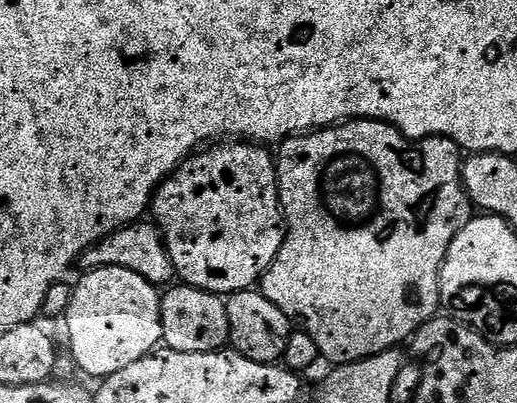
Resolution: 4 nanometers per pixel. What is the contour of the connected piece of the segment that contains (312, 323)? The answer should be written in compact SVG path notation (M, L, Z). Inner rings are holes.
M352 119L343 121L333 127L315 129L309 133L292 135L282 140L276 151L278 169L279 200L288 226L284 231L280 253L272 261L272 265L263 273L260 290L276 309L283 311L295 328L301 329L316 341L316 349L323 360L331 359L331 364L341 365L355 363L378 355L381 351L395 350L405 341L413 340L415 333L425 323L439 314L442 303L442 266L446 260L452 241L468 225L472 218L472 204L466 195L466 187L462 184L463 156L458 144L451 139L427 137L424 139L407 139L389 123L380 119Z

